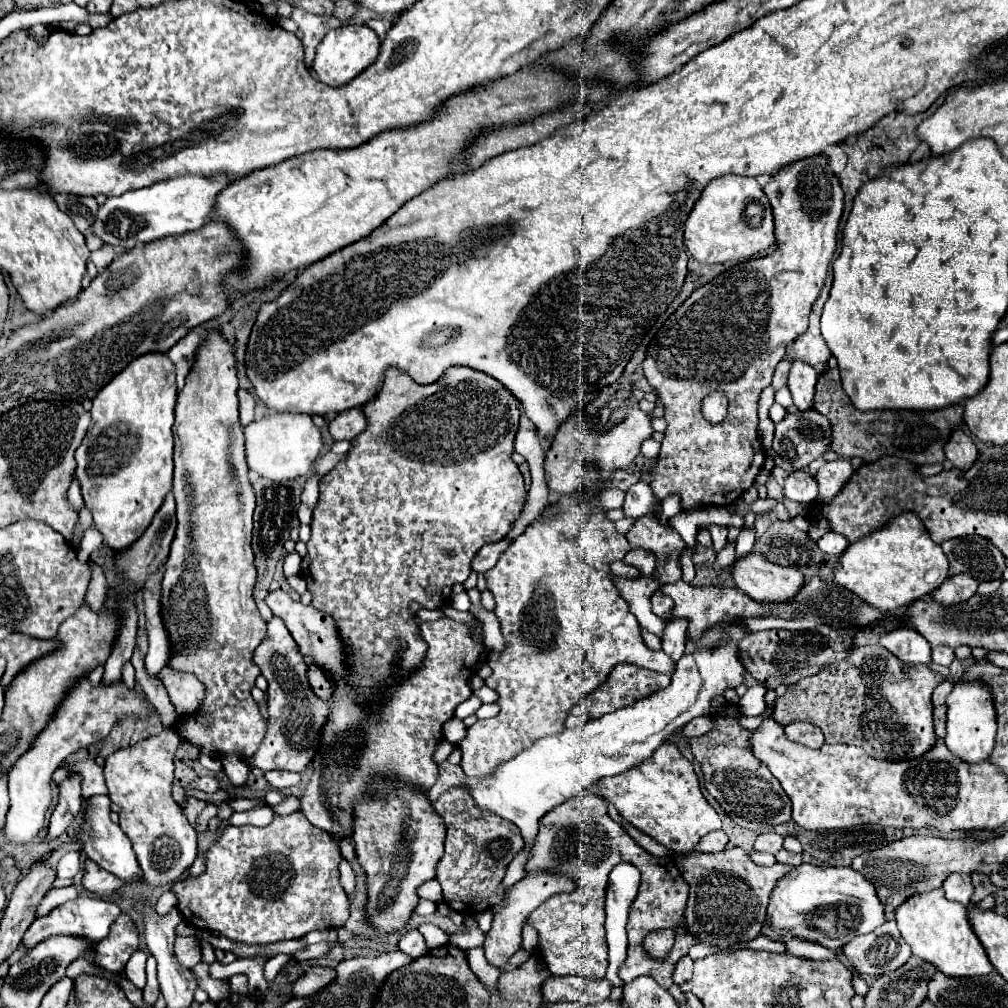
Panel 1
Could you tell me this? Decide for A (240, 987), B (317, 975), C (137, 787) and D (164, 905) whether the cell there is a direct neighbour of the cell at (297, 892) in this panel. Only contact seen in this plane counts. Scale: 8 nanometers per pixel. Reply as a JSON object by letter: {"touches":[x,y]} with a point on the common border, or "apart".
{"A":"apart","B":"apart","C":{"touches":[176,882]},"D":{"touches":[176,896]}}

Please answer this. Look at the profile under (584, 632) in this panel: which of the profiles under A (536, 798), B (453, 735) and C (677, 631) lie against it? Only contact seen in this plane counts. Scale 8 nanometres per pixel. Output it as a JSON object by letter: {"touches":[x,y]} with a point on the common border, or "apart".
{"A":{"touches":[514,755]},"B":{"touches":[464,737]},"C":{"touches":[669,656]}}

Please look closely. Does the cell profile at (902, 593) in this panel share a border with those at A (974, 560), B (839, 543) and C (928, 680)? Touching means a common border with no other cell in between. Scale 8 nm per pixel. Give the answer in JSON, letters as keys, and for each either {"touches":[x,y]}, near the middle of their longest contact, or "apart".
{"A":{"touches":[946,558]},"B":{"touches":[845,550]},"C":"apart"}

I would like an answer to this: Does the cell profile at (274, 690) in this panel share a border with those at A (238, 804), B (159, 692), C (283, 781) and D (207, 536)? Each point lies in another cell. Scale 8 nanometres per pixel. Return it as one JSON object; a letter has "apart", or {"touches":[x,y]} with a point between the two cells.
{"A":"apart","B":"apart","C":{"touches":[283,769]},"D":{"touches":[257,648]}}

